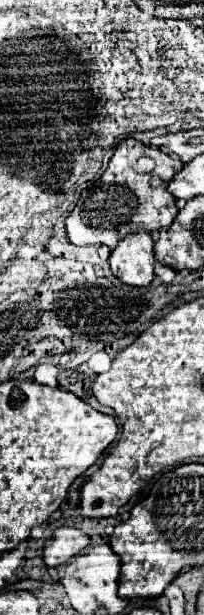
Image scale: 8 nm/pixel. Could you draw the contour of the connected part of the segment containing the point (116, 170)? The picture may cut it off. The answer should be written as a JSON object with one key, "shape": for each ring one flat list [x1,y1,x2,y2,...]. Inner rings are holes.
{"shape":[[133,138,121,140,117,144,115,154,113,154,107,170,103,172,103,176,81,192,81,198,77,200,75,208,69,212,69,216,65,220,69,242,79,244,79,246,105,244,105,246,113,248,129,232,135,232,135,230,153,232,159,228,169,228,169,224,173,224,173,220,177,216,177,206,175,206,175,198,169,196,165,182,169,182,179,172,181,166,183,166,183,162,179,158,173,160,159,148,143,146,141,142,137,142],[143,156,147,156,155,162,155,168,147,174,139,174,135,170,137,160],[151,176,159,176,163,180,163,184,159,188,151,188,149,186]]}

